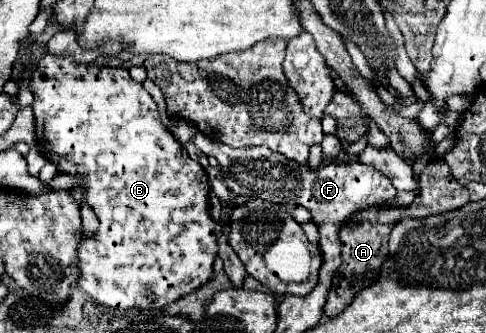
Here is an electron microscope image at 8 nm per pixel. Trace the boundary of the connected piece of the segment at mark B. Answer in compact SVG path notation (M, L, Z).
M48 52L44 58L40 58L40 62L36 64L36 68L34 68L32 76L30 76L30 90L34 94L32 110L34 110L36 142L40 146L38 148L40 154L46 156L50 162L54 162L58 166L58 170L64 172L64 174L78 174L78 176L84 176L84 178L94 176L92 186L90 186L90 180L88 180L86 188L72 188L72 196L78 202L82 202L82 198L86 198L88 204L94 208L98 220L100 220L100 228L98 228L98 234L96 234L96 238L100 238L100 240L84 238L80 248L78 248L78 260L80 260L78 286L84 292L88 292L96 302L104 304L104 306L110 306L114 310L130 310L134 306L138 310L146 310L146 308L164 308L164 306L176 302L180 296L186 296L186 294L198 290L202 284L206 284L212 278L212 274L214 274L212 266L214 266L214 260L218 256L218 238L222 234L222 226L216 220L212 220L212 216L210 216L210 206L208 206L210 182L208 182L208 174L198 162L194 162L188 156L186 148L170 132L164 130L164 126L160 122L158 106L152 100L152 96L144 90L144 86L134 82L126 68L98 66L96 62L80 64L80 62L74 60L72 54L50 54Z

